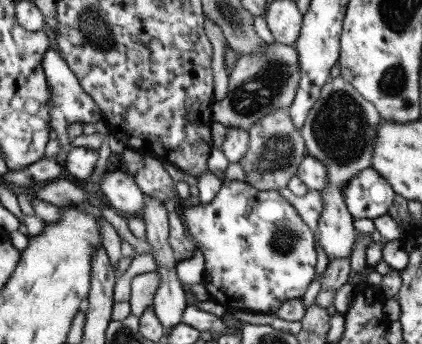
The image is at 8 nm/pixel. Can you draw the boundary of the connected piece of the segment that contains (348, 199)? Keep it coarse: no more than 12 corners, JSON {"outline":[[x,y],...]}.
{"outline":[[370,167],[342,189],[354,220],[387,214],[393,195]]}

